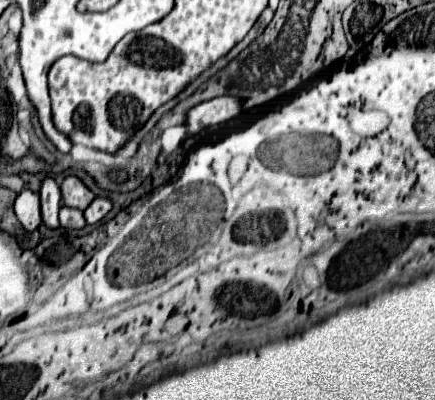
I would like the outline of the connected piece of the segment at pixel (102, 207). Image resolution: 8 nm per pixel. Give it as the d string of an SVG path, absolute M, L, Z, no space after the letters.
M95 198L95 200L91 202L91 206L85 210L85 220L87 220L87 224L95 226L97 222L101 222L101 220L107 216L109 210L111 210L111 202L109 202L107 198Z

